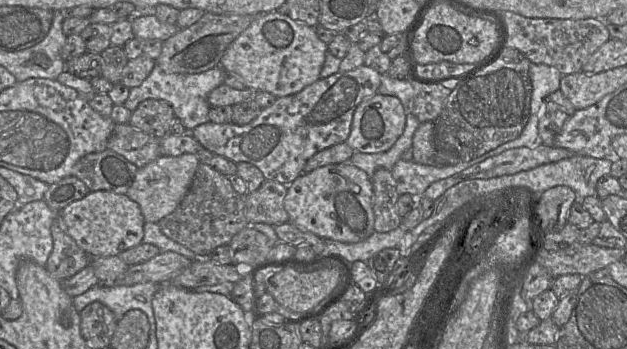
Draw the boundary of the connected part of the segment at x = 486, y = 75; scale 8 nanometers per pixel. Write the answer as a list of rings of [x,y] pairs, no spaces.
[[[506,47],[497,61],[456,85],[434,123],[433,166],[470,161],[516,139],[530,114],[531,62],[517,49]]]

